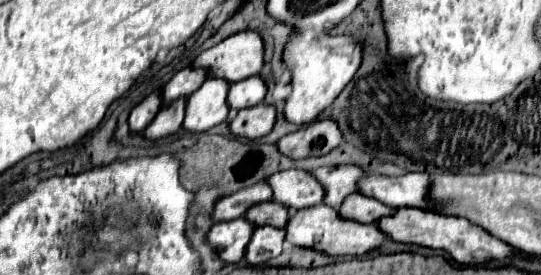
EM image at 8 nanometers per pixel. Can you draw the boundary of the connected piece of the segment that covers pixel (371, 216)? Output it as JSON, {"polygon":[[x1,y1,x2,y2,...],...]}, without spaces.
{"polygon":[[352,193,344,199,340,207,340,215,346,219,356,219,360,223,378,223,380,217,390,217,396,209,376,201,374,197,366,197,362,193]]}

